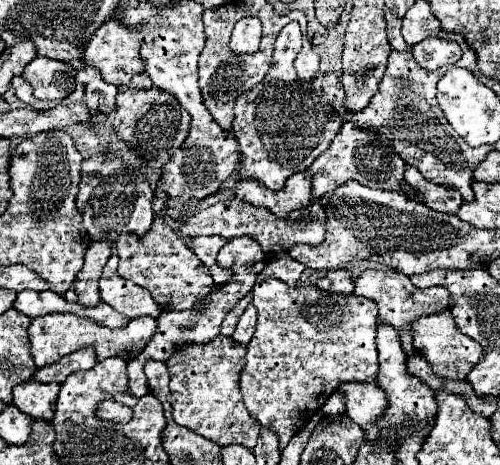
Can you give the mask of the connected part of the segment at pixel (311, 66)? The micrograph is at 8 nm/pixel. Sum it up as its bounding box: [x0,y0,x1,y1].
[295,37,319,81]

